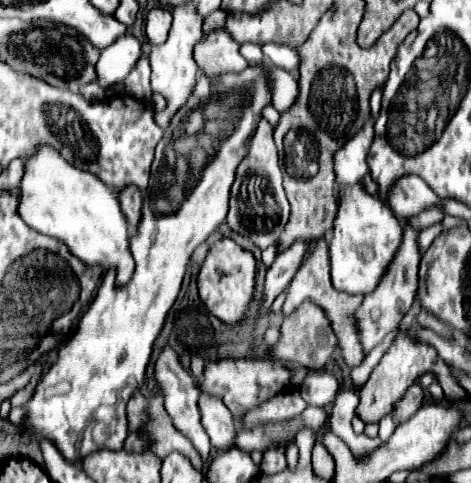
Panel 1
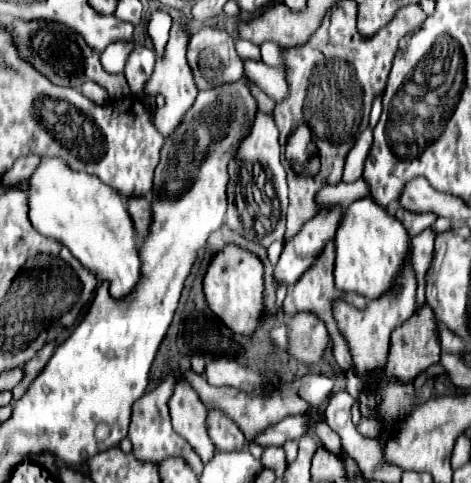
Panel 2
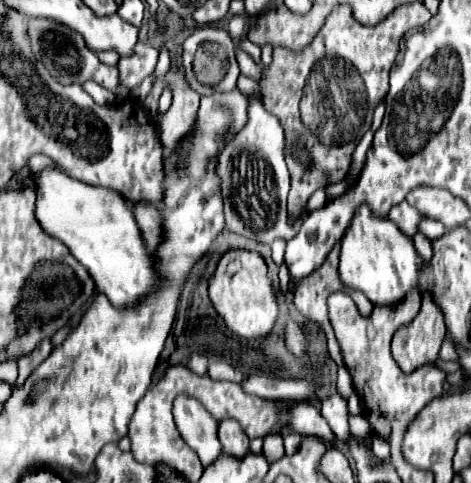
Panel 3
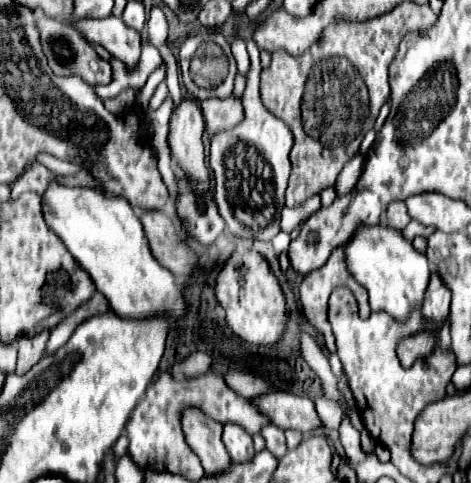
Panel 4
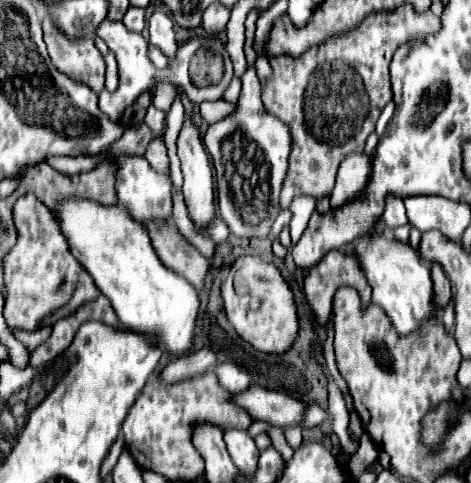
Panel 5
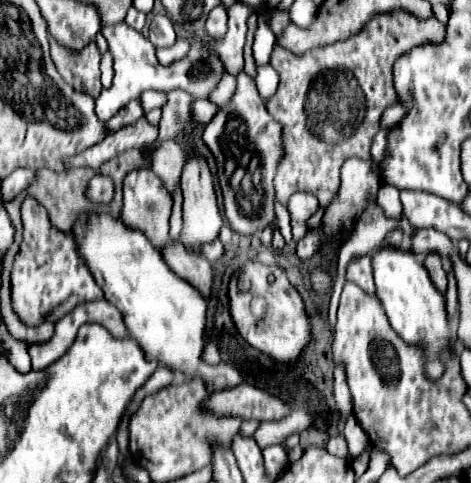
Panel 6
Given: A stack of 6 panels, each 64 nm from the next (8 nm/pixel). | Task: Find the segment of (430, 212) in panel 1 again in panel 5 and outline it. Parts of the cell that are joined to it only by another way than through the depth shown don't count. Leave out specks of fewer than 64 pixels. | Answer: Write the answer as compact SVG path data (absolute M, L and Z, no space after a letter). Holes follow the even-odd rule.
M388 196L388 204L386 204L386 210L384 210L384 222L386 222L388 230L394 230L398 226L408 224L406 208L404 208L404 202L400 198Z

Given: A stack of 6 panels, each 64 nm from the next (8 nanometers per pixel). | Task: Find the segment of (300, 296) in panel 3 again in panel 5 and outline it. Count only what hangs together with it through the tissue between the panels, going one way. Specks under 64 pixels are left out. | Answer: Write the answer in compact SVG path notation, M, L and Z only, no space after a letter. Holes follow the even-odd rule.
M330 250L328 256L324 256L324 260L320 264L312 266L308 270L306 278L304 278L304 294L306 294L308 308L312 310L312 316L314 316L316 324L320 324L324 330L328 330L328 318L330 318L330 310L332 310L332 296L334 296L336 288L340 288L340 286L356 288L364 308L370 304L370 288L368 288L368 282L364 280L364 276L360 276L360 268L358 268L356 260L346 256L342 250Z

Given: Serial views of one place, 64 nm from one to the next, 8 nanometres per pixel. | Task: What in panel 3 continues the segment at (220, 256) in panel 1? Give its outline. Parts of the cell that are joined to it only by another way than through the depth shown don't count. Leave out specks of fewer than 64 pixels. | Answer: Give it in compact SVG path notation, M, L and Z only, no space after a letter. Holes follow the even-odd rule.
M232 248L224 252L210 278L208 296L212 300L214 310L222 316L226 326L242 338L262 338L274 326L278 308L276 308L272 284L266 276L266 264L258 252L240 250L240 248Z

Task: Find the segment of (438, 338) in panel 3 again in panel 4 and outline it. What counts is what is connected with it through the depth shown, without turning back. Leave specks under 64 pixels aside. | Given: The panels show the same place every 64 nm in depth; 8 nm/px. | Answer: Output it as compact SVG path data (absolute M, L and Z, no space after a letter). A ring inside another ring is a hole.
M434 272L430 278L430 284L424 294L424 304L422 304L422 316L430 322L434 322L440 330L444 320L448 318L448 306L450 306L450 292L444 288L444 282L440 276ZM430 330L416 332L416 334L410 334L410 336L402 338L398 342L398 348L396 348L400 364L404 368L410 368L416 360L428 358L432 354L432 350L436 348L436 340L438 340L438 334L430 332Z

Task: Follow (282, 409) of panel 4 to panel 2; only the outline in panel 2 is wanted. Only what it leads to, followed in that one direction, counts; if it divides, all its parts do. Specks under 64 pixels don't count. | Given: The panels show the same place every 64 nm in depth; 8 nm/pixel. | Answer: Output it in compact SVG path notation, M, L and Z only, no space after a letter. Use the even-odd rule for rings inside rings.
M324 422L314 424L314 430L316 430L320 442L324 442L322 446L324 446L328 452L342 456L342 444L340 444L340 438L338 438L338 434L336 434L328 424L324 424Z

